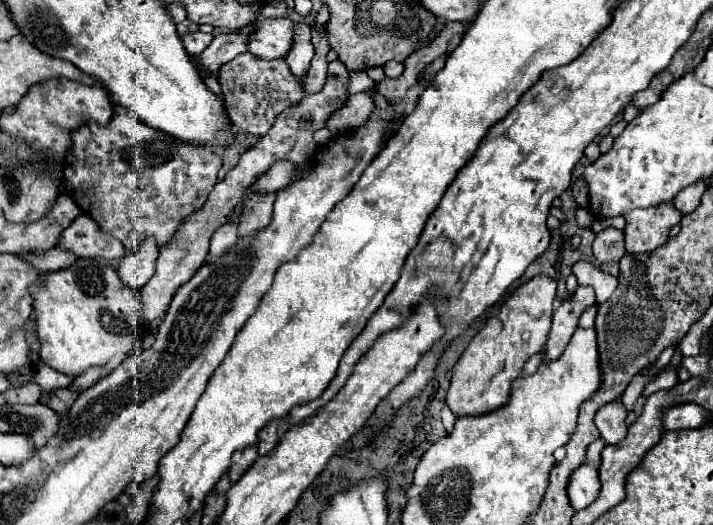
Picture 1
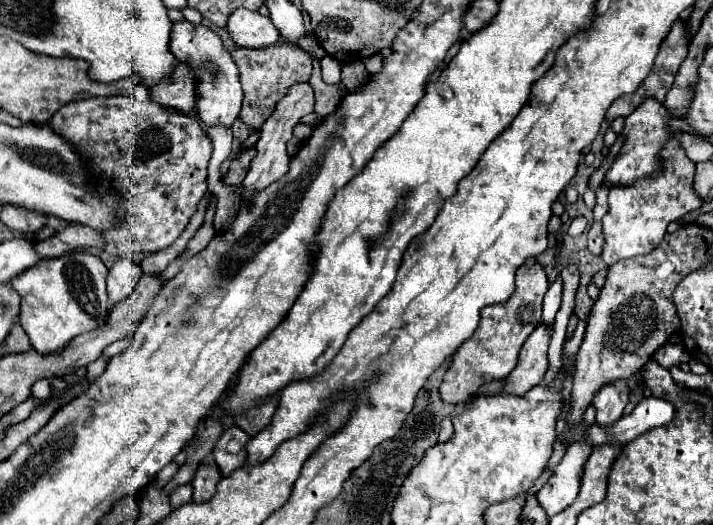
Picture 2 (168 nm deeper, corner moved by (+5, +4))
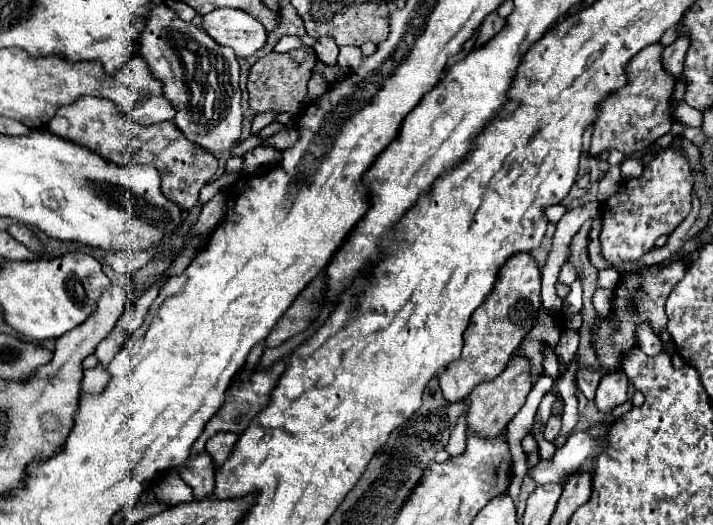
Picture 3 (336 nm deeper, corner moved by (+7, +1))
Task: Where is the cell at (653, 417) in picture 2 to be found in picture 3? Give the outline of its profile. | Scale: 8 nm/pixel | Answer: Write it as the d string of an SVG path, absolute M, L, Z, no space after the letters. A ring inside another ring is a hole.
M586 431L572 433L562 449L556 451L554 459L540 461L532 469L532 479L536 485L560 483L564 477L572 475L588 457L596 457L606 447L606 437L592 439Z

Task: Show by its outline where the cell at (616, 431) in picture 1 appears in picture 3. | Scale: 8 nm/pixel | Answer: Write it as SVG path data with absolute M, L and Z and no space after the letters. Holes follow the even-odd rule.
M616 369L612 373L606 373L600 379L600 385L596 389L596 407L604 413L610 413L616 405L628 401L628 377L622 373L622 369Z

